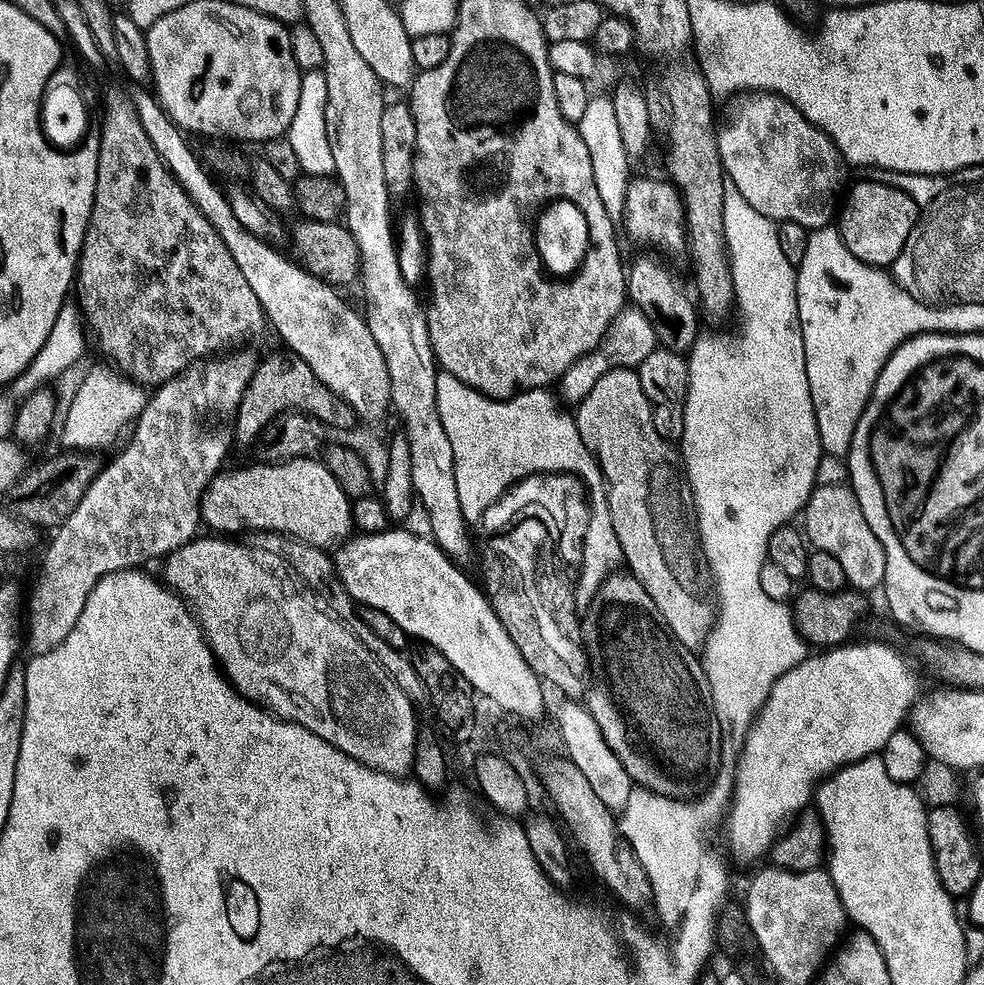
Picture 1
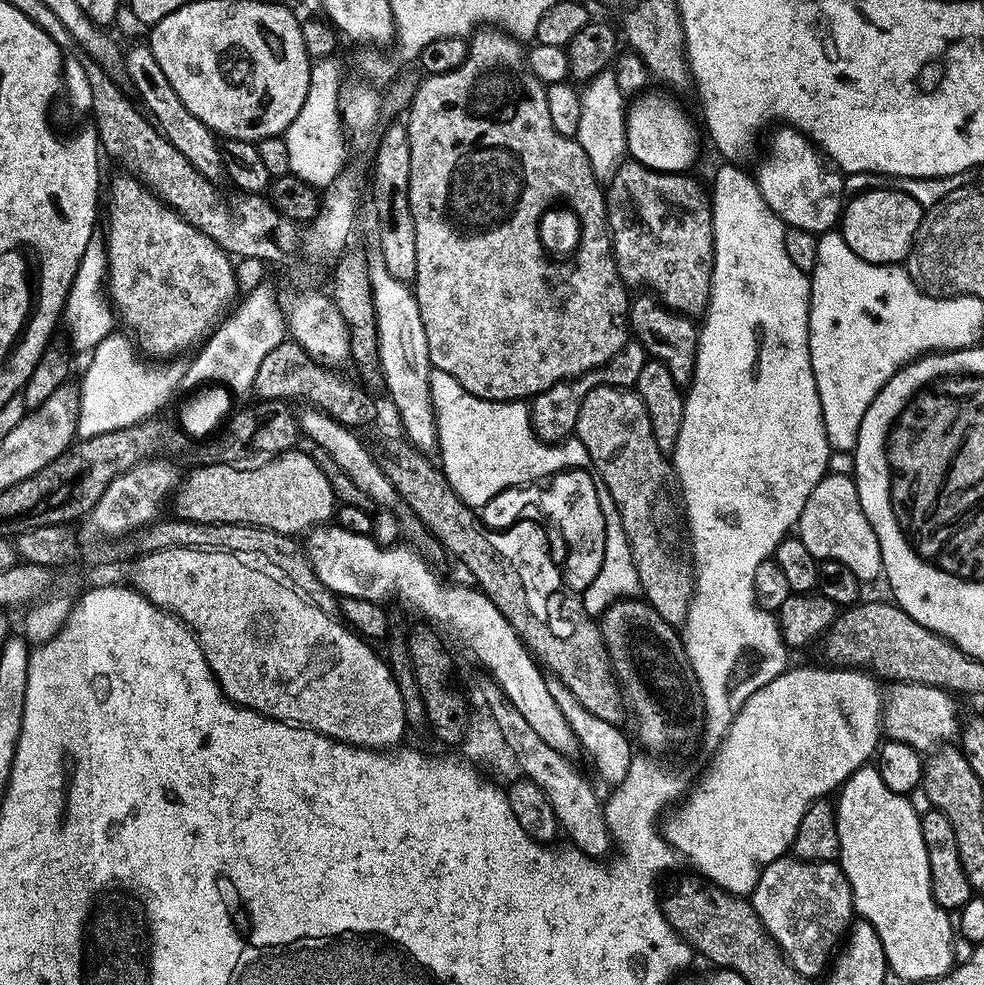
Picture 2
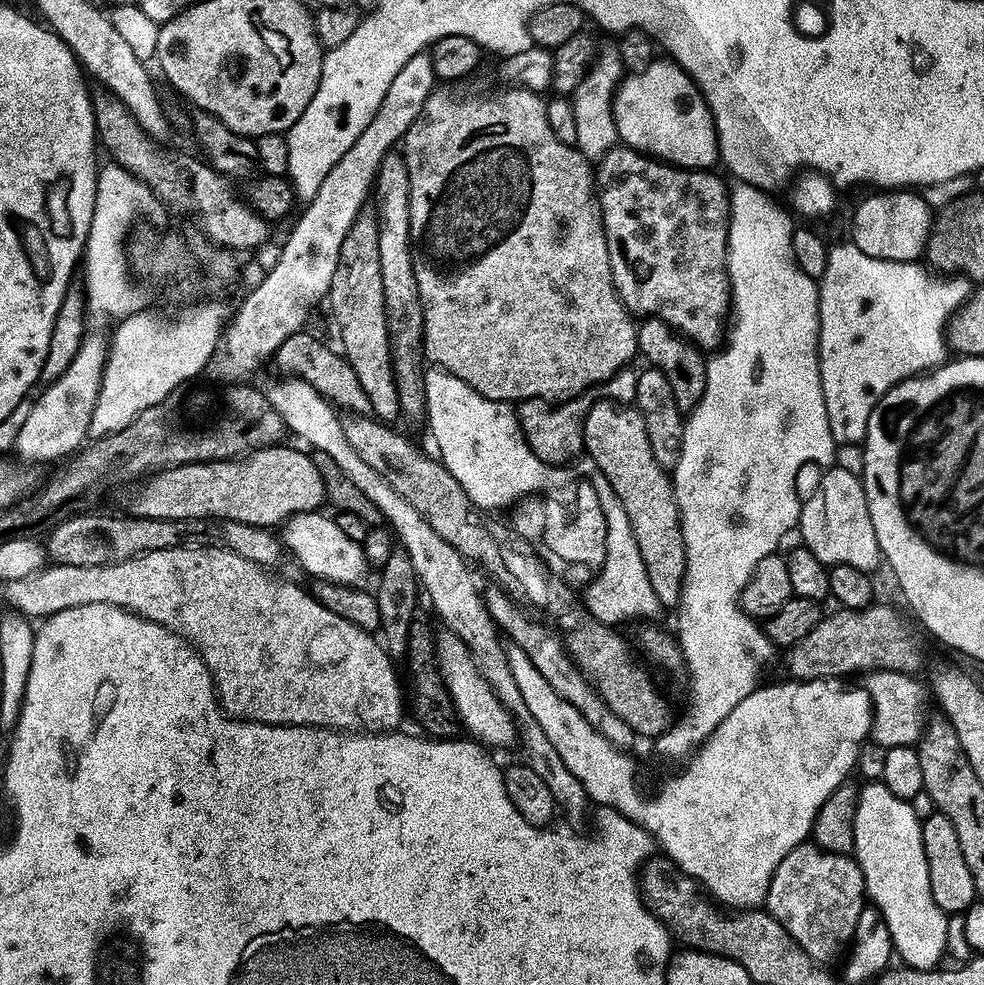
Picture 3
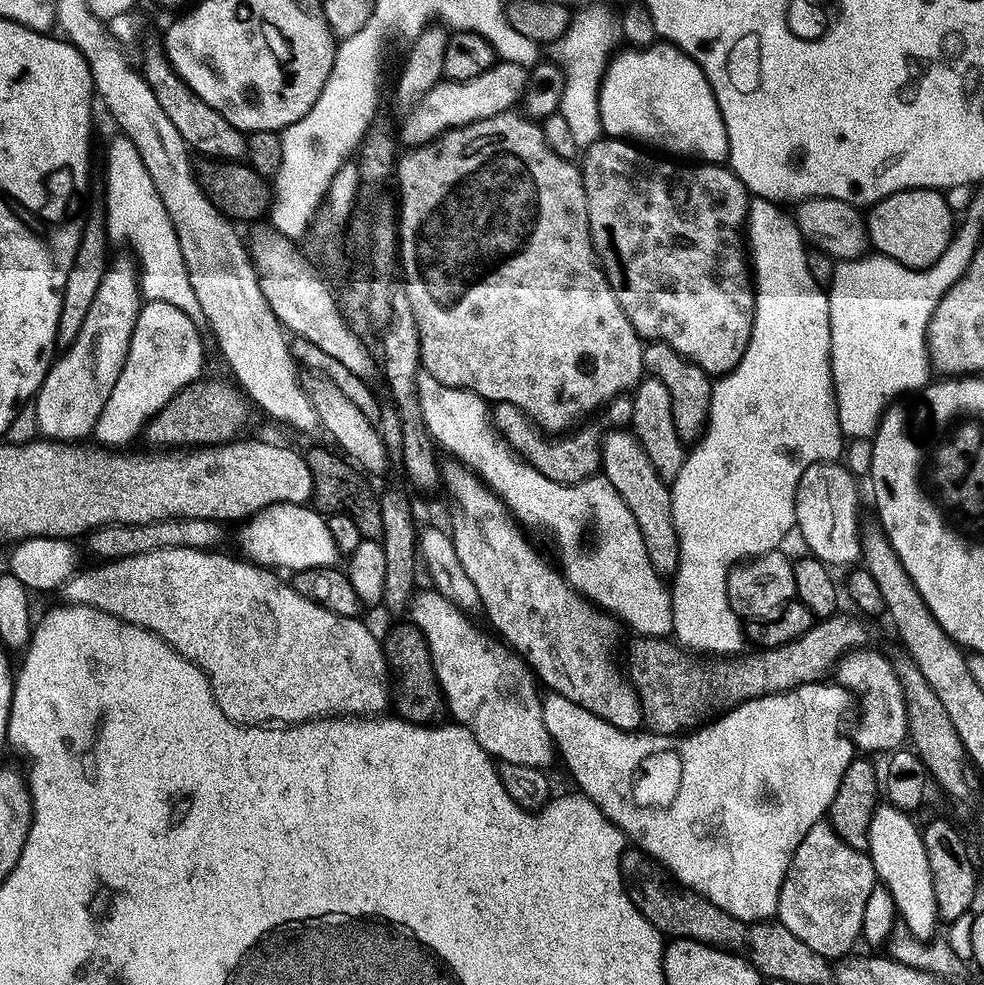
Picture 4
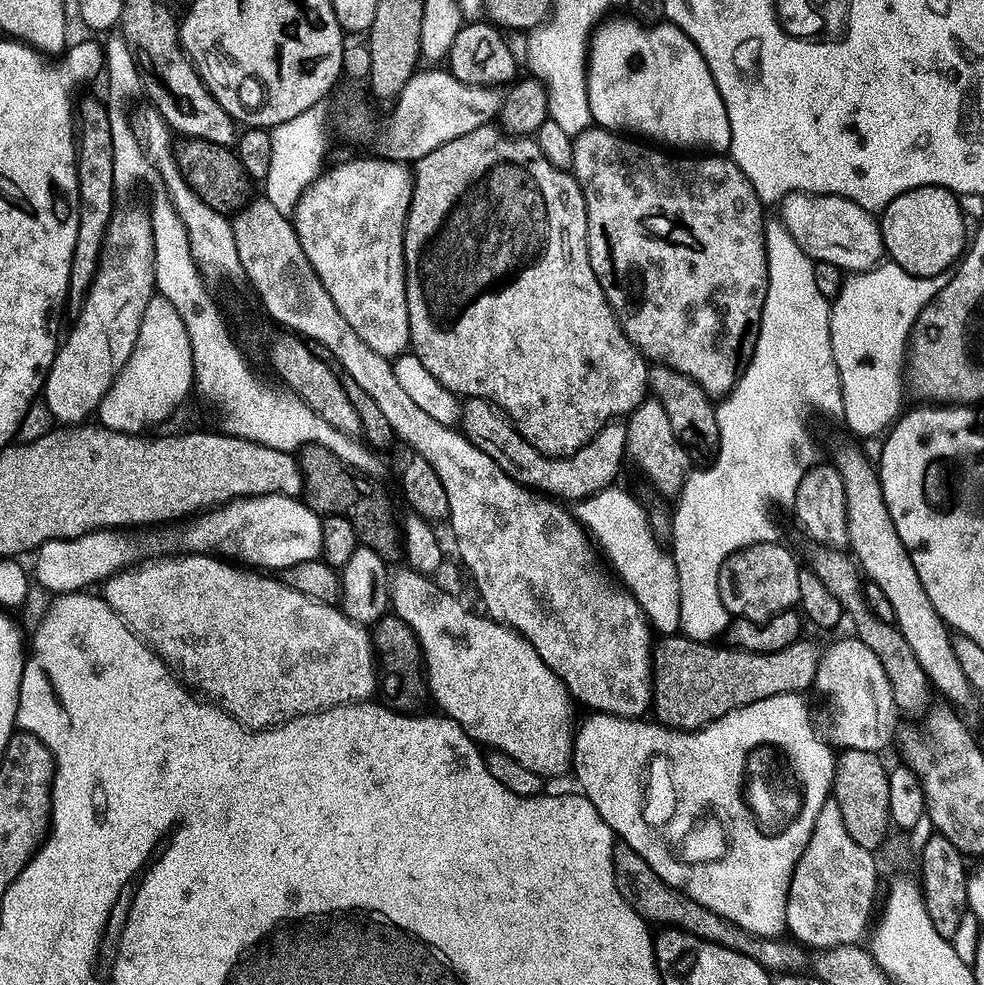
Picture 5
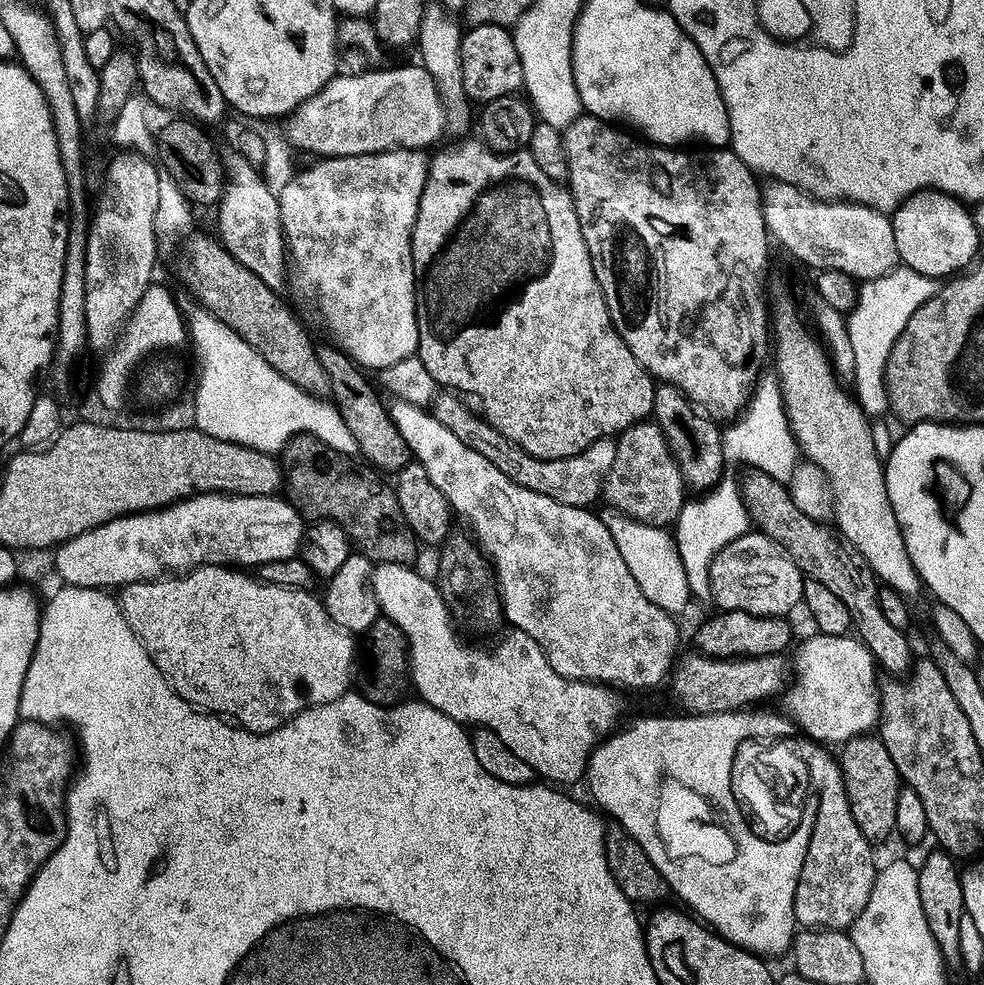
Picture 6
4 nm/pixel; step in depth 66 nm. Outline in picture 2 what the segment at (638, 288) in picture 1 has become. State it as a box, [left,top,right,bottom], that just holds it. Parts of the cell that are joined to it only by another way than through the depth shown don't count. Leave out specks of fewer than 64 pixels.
[628,294,700,386]

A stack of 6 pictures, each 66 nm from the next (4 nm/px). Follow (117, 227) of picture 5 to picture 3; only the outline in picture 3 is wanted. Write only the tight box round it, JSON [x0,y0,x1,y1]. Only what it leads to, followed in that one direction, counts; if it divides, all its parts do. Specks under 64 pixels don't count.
[15,335,110,466]

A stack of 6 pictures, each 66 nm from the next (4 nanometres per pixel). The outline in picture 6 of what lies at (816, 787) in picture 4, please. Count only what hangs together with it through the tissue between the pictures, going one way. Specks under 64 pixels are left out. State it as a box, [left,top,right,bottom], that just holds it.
[586,710,812,958]

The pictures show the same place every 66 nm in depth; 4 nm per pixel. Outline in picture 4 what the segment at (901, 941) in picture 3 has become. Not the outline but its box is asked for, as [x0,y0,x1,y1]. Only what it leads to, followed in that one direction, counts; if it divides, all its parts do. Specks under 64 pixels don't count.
[868,802,938,938]

